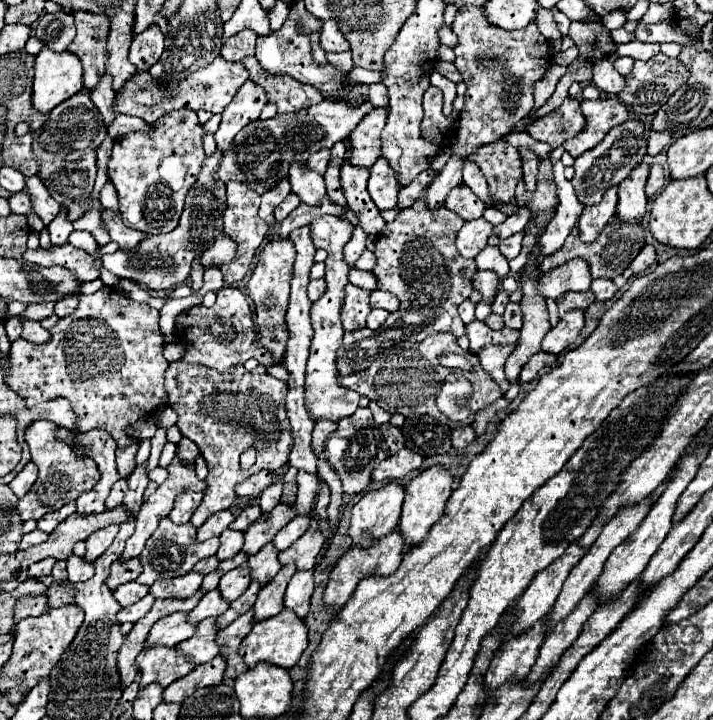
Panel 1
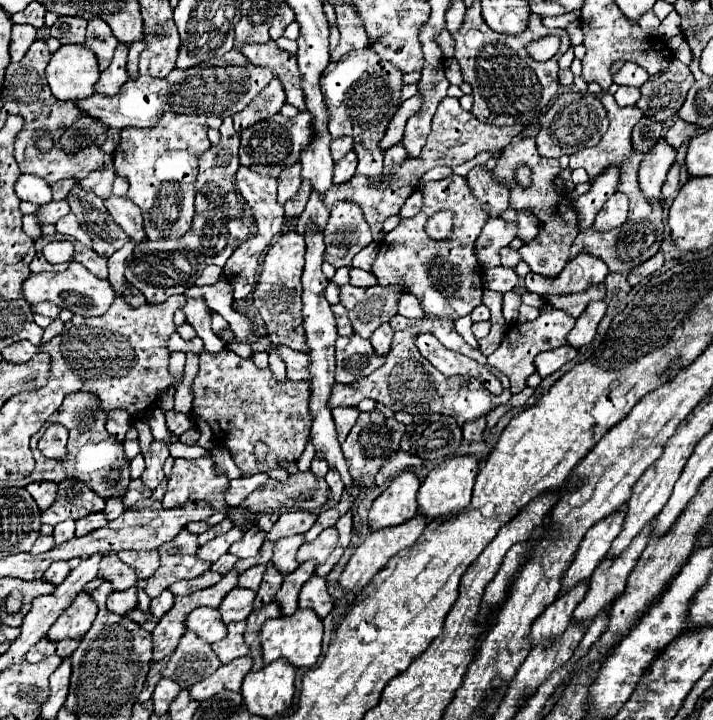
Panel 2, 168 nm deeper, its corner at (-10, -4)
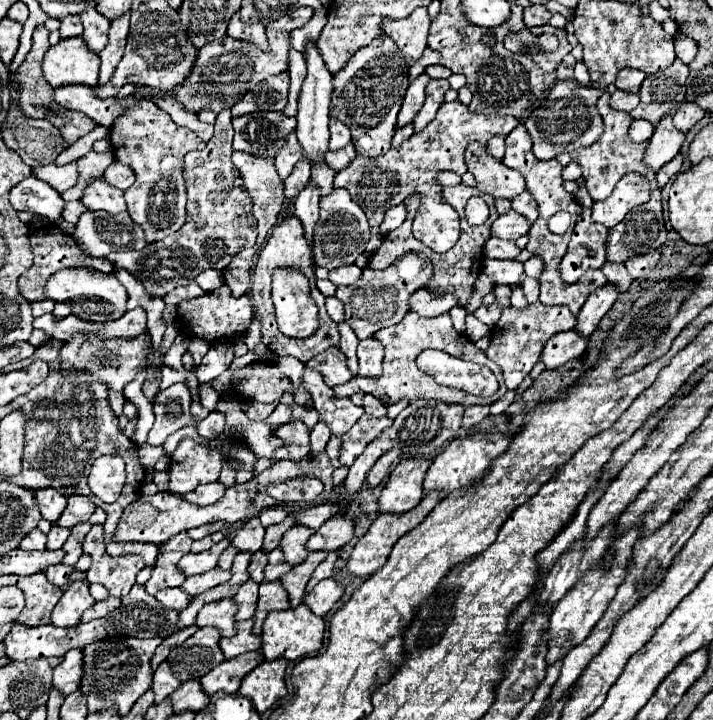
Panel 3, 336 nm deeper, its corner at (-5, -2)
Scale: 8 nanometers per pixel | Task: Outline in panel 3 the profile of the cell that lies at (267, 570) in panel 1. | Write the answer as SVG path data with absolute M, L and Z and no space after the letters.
M295 525L285 533L285 537L281 539L281 549L285 553L287 563L291 563L295 567L295 565L299 565L299 563L303 563L307 559L309 551L307 551L305 543L313 533L315 533L315 529L301 527L301 525Z

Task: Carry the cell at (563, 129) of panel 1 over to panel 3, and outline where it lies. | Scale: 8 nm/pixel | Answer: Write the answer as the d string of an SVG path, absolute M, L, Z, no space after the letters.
M557 81L547 93L541 107L533 109L525 119L527 133L533 143L533 155L541 161L549 161L563 151L575 151L579 147L593 145L601 137L601 117L597 113L597 101L603 95L593 85L581 85L577 81Z

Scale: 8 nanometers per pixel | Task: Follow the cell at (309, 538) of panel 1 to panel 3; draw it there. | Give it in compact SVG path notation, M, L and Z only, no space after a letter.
M335 517L309 539L309 551L339 551L355 537L355 523L349 517Z

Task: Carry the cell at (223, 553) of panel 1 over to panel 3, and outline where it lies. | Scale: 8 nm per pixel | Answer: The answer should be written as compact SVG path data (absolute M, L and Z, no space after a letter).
M253 517L249 519L239 531L237 535L233 537L233 545L239 549L239 551L249 551L249 553L255 553L261 549L263 545L263 537L265 537L265 527L261 525L259 517Z

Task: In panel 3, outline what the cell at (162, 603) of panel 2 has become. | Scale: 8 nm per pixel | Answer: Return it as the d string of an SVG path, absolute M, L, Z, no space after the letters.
M163 589L161 593L157 593L155 595L157 597L157 601L163 605L163 607L175 607L177 611L181 611L181 609L185 609L191 601L193 601L193 597L189 595L189 593L185 593L183 589Z

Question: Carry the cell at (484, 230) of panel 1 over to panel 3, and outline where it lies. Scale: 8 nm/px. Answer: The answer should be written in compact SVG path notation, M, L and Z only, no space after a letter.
M513 209L509 213L499 215L499 219L491 227L495 237L499 237L499 239L513 239L513 241L519 239L521 235L527 235L529 229L531 229L531 223L523 215L519 215L517 211L513 211Z

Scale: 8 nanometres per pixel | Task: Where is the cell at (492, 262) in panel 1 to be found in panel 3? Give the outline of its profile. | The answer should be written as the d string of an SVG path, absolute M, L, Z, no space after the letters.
M491 237L483 247L483 255L489 259L515 259L519 251L521 249L515 245L515 241L503 241L497 237Z

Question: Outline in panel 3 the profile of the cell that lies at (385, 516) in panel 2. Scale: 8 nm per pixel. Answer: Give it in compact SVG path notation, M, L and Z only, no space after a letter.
M401 459L379 497L379 513L407 513L425 497L423 479L431 461Z

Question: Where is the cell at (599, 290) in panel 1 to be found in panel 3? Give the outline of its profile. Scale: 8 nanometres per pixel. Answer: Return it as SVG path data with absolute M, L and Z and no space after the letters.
M607 261L607 263L601 267L601 271L607 275L609 283L621 287L621 291L627 291L629 285L633 283L633 277L627 273L627 269L625 269L623 263L609 263L609 261Z

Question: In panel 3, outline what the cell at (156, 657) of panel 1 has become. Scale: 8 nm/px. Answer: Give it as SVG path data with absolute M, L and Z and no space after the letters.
M201 627L189 641L171 651L167 661L171 663L173 673L181 681L197 679L209 673L213 667L225 661L219 639L221 631L217 627Z

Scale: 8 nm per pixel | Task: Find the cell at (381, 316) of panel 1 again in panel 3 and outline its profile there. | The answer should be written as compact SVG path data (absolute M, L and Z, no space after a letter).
M373 337L363 339L357 347L359 357L359 375L377 379L381 377L381 363L383 363L383 351L381 343L377 343Z

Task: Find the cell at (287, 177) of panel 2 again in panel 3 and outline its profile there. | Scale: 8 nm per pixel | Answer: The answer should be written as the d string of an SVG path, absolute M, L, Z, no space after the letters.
M295 131L287 135L285 139L285 145L281 147L281 151L277 151L277 157L275 157L275 165L277 165L277 171L279 171L279 177L281 179L287 179L289 171L293 171L293 165L303 157L303 147L301 143L297 141L295 137Z

